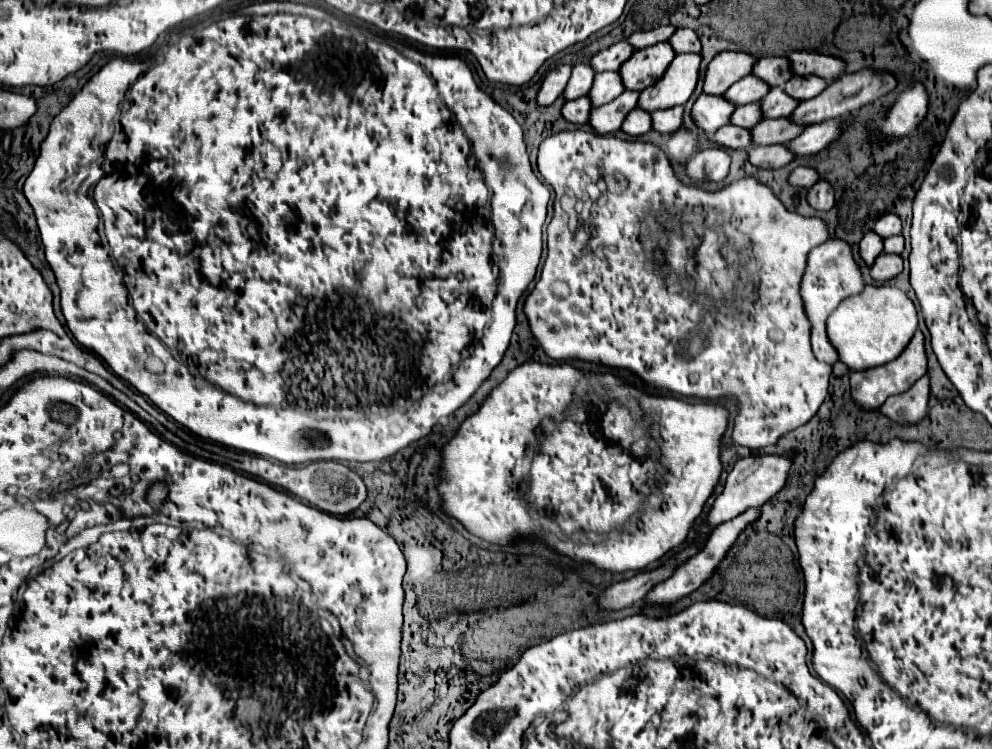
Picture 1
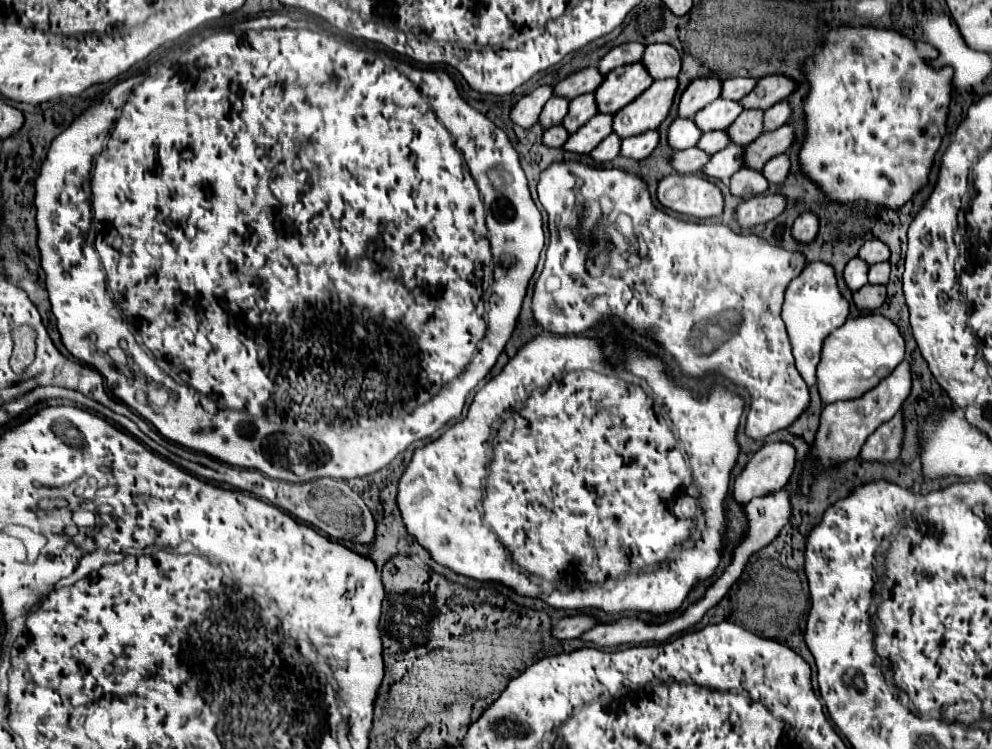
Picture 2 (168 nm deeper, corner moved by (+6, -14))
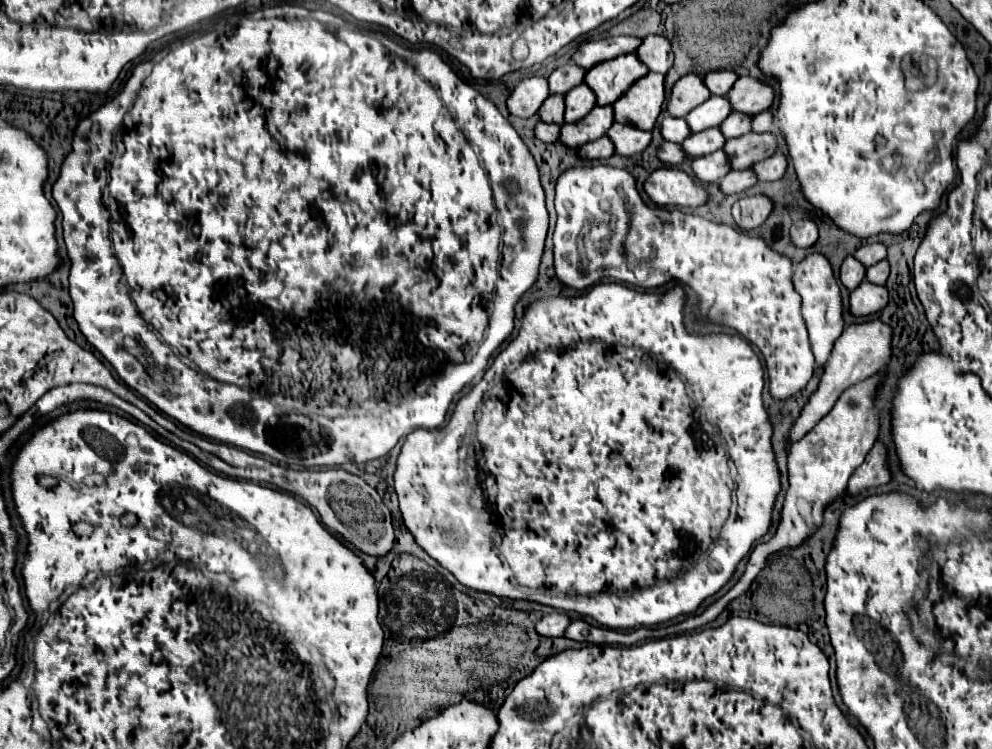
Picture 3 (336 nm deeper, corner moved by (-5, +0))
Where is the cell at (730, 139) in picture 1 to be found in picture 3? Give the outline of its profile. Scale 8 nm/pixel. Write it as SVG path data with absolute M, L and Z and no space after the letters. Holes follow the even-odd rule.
M662 142L656 150L656 156L666 166L676 166L680 162L686 162L686 156L684 156L680 144L672 144L672 142Z

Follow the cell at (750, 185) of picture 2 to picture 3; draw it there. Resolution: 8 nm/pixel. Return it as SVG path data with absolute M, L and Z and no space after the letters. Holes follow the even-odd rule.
M746 168L746 170L730 170L722 180L720 180L720 190L724 194L740 194L748 190L750 186L756 184L756 174Z

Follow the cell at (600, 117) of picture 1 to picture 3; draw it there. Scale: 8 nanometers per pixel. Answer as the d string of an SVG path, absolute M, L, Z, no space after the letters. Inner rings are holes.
M594 106L588 116L584 116L578 122L564 124L560 130L560 142L568 148L580 148L582 144L588 144L592 140L598 140L606 134L606 130L612 126L614 114L612 106Z

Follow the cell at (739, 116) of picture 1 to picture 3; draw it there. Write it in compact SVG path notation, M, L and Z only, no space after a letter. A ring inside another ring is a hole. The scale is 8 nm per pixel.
M708 128L698 134L690 134L688 140L684 140L680 146L684 148L684 156L688 156L688 160L692 160L692 158L700 158L704 154L720 150L724 146L724 142L726 142L726 138L722 136L722 132L718 128Z

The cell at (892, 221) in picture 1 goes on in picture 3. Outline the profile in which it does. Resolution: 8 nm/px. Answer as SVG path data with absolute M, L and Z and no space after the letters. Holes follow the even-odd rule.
M880 242L878 244L866 244L854 252L854 258L860 260L860 264L864 264L866 268L870 268L870 266L874 266L886 258L886 246Z

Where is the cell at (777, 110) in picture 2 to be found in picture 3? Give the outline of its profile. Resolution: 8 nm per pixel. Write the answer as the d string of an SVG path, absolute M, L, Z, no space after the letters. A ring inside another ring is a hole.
M768 110L752 116L752 132L768 132L772 126L772 114Z

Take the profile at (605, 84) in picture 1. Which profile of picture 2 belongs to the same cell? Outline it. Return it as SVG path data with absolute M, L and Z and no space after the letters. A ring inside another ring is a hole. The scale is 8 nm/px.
M581 94L581 98L571 100L569 112L563 118L563 126L569 130L569 134L573 134L577 128L587 124L595 114L599 114L595 96L593 94Z

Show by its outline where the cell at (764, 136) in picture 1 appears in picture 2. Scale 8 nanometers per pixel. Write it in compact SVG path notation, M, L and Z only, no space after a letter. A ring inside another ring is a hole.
M729 144L725 150L711 156L711 160L705 164L703 172L707 176L713 176L713 178L727 182L743 166L745 166L745 146Z

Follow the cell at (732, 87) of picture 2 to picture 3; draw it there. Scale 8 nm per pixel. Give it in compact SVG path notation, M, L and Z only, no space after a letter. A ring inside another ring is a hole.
M716 70L716 72L706 72L704 74L704 84L708 86L710 94L714 96L726 96L728 90L732 88L732 84L736 82L736 74L728 72L728 70Z

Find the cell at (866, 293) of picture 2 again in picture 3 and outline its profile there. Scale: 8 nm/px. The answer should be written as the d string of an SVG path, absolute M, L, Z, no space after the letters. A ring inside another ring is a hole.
M862 282L850 294L850 314L854 316L872 316L888 304L888 290L870 282Z

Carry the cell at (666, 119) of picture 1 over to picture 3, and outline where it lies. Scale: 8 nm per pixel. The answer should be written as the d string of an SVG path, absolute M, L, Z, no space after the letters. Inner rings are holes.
M614 122L612 128L608 128L606 136L612 140L614 154L618 154L618 156L634 156L634 154L642 152L652 140L650 132L642 132L638 128L618 124L618 122Z

